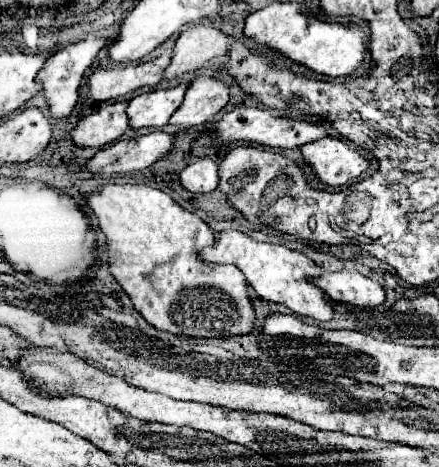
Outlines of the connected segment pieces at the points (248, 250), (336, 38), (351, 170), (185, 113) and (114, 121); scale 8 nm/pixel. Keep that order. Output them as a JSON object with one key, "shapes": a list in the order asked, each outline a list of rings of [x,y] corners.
{"shapes":[[[[223,230],[215,234],[213,246],[201,250],[201,258],[217,264],[235,264],[245,274],[247,282],[253,286],[257,296],[285,304],[295,314],[311,316],[315,320],[331,320],[333,316],[325,294],[311,282],[311,278],[321,274],[321,268],[299,250],[291,250],[283,244],[257,242],[239,230]]],[[[271,2],[269,6],[253,12],[245,20],[245,34],[255,38],[257,44],[267,44],[279,50],[293,62],[299,62],[319,74],[347,76],[353,74],[365,60],[367,36],[361,22],[315,22],[315,16],[307,16],[299,10],[299,2]]],[[[321,138],[301,146],[303,158],[313,166],[317,178],[329,186],[343,186],[369,168],[369,160],[341,138]]],[[[199,76],[187,88],[185,100],[171,116],[169,124],[183,128],[199,126],[215,116],[229,102],[229,86],[215,76]]],[[[111,102],[85,116],[71,132],[73,142],[77,146],[101,148],[121,138],[121,134],[129,130],[129,118],[125,112],[127,104],[129,102]]]]}

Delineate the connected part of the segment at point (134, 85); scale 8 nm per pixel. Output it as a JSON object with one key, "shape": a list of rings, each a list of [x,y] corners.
{"shape":[[[157,56],[149,62],[129,64],[121,68],[97,68],[89,78],[91,98],[95,102],[121,98],[133,90],[155,86],[161,82],[163,72],[169,64],[169,56]]]}

